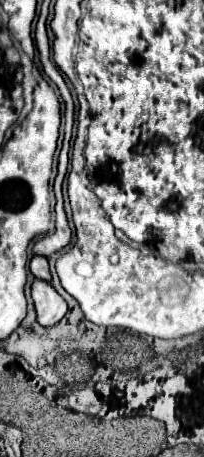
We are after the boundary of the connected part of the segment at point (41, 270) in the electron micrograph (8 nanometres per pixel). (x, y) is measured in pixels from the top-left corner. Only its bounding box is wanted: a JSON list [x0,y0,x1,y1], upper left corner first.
[29,255,51,281]

